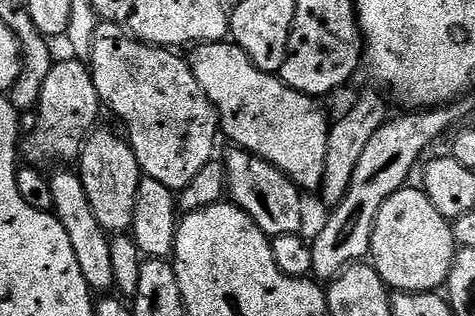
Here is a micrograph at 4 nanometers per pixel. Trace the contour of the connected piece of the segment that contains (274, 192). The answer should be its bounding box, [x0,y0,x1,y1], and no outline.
[224,147,303,239]

